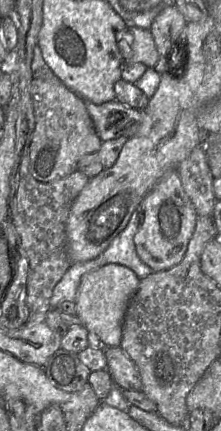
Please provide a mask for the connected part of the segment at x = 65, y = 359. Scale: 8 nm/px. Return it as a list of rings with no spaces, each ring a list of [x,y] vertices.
[[[62,348],[48,358],[43,370],[55,387],[66,392],[79,392],[88,382],[91,372],[77,353]]]

